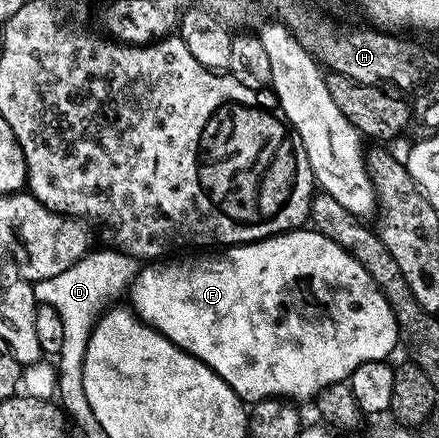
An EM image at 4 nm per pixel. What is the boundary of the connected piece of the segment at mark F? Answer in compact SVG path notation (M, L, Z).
M299 228L296 230L289 230L283 234L274 234L271 238L262 238L258 242L244 242L240 246L228 246L225 247L221 252L213 258L213 253L206 252L203 258L182 258L179 262L170 262L165 266L165 261L154 260L149 264L143 265L137 276L134 278L134 283L129 288L128 299L130 298L129 305L132 307L135 314L146 322L153 330L159 330L163 336L168 340L172 340L172 344L176 344L181 348L181 350L188 350L191 354L196 355L200 361L204 364L208 364L208 368L212 368L217 372L217 374L226 383L233 388L237 393L239 398L245 400L247 403L253 404L260 401L261 398L284 398L290 400L299 400L298 398L310 398L313 399L322 389L324 389L328 384L336 384L337 382L344 382L349 379L350 373L352 373L356 368L360 368L360 364L365 362L381 362L383 360L389 359L390 353L394 350L394 345L398 346L400 339L398 334L398 324L397 320L394 319L394 314L392 308L389 306L388 300L385 298L384 292L373 282L372 275L369 275L365 271L364 267L353 258L352 255L347 252L340 243L333 243L327 236L324 236L320 231L313 228Z

